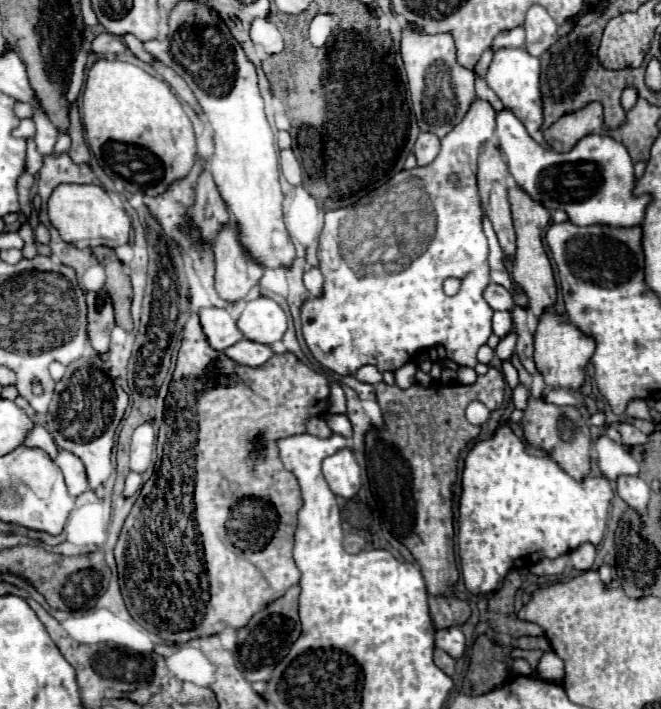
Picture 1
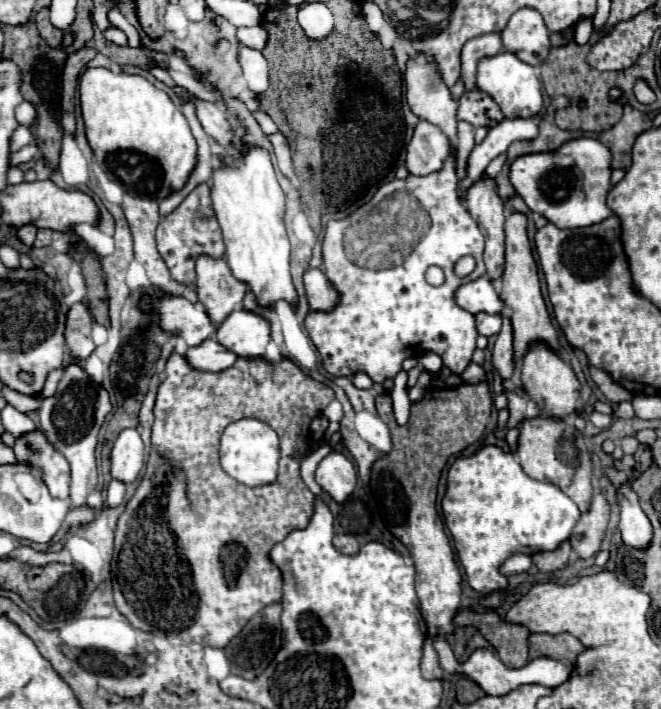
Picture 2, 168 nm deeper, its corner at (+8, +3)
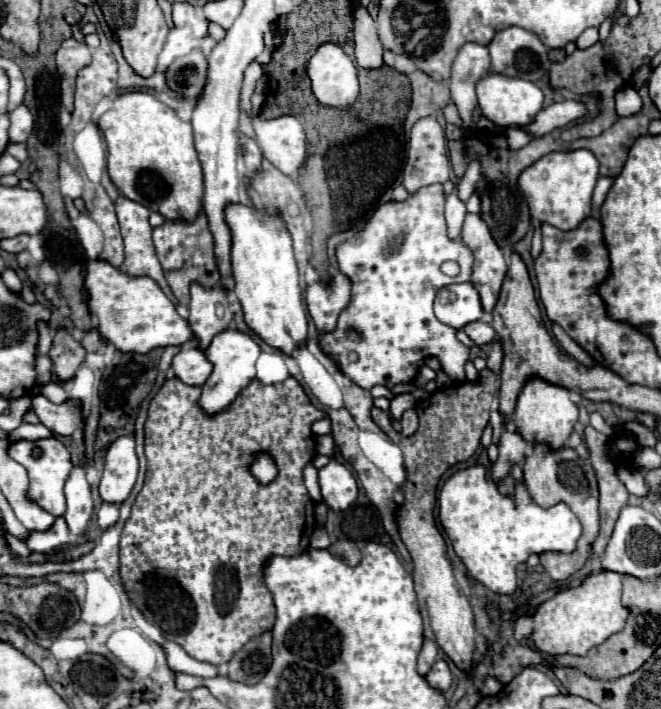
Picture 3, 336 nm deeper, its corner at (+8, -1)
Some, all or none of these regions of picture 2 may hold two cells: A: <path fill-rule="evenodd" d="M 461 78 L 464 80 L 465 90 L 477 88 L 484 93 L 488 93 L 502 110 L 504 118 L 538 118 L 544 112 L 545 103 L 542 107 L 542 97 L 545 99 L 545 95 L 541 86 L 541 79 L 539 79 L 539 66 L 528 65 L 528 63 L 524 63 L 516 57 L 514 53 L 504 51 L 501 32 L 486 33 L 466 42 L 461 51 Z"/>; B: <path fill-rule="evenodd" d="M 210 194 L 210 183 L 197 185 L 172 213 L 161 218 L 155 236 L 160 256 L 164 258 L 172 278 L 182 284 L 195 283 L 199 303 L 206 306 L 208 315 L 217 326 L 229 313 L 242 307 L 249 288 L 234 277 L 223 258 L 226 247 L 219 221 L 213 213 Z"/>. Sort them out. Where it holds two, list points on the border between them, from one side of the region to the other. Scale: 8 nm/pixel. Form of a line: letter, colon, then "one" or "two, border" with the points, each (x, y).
A: two, border (503, 50), (481, 57), (478, 60), (475, 74), (475, 85), (477, 87)
B: two, border (222, 257), (202, 254), (195, 261), (194, 282)

